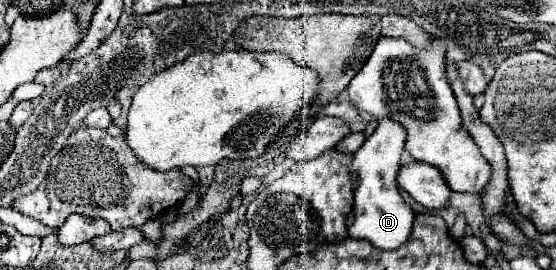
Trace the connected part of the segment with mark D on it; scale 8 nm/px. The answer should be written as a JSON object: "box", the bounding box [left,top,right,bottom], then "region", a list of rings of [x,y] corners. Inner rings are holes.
{"box":[349,118,415,250],"region":[[[385,118],[383,122],[379,122],[375,132],[363,142],[363,146],[357,152],[353,152],[351,176],[355,186],[353,188],[355,222],[349,228],[349,236],[371,240],[373,246],[379,246],[383,250],[399,248],[409,238],[411,224],[415,218],[415,212],[403,202],[397,182],[393,180],[401,166],[403,146],[405,146],[403,126]]]}

